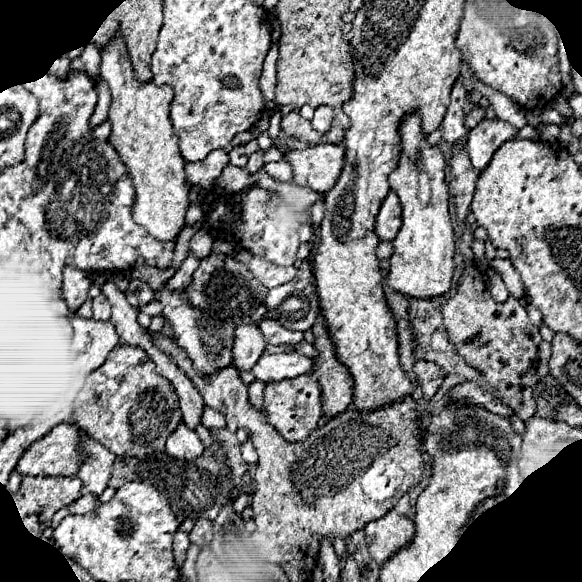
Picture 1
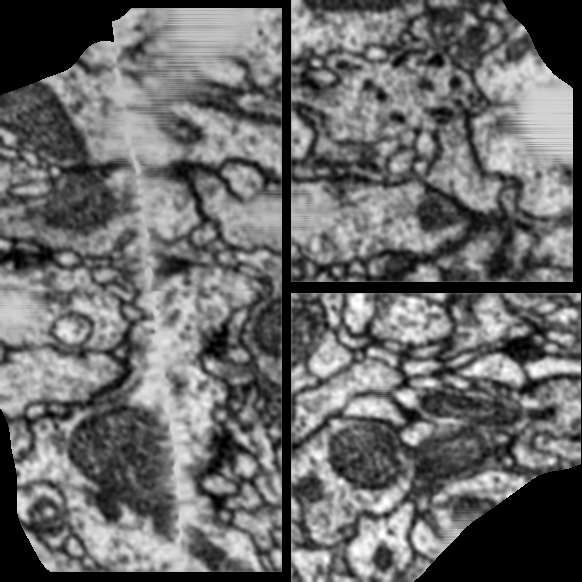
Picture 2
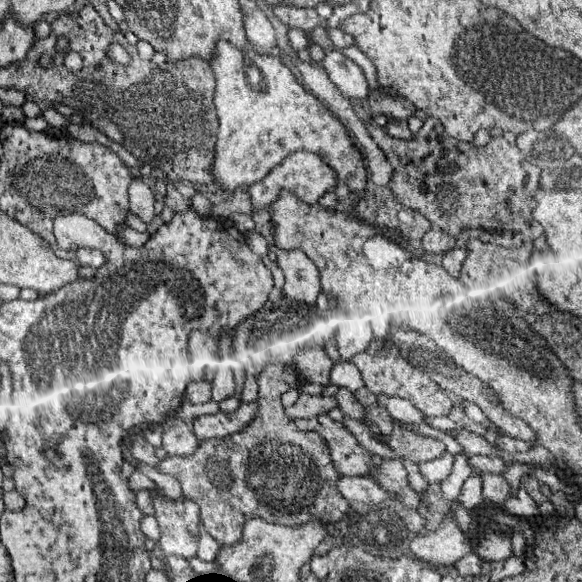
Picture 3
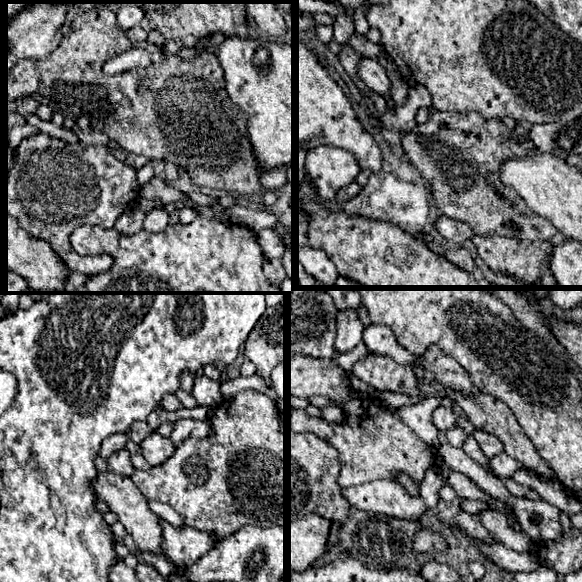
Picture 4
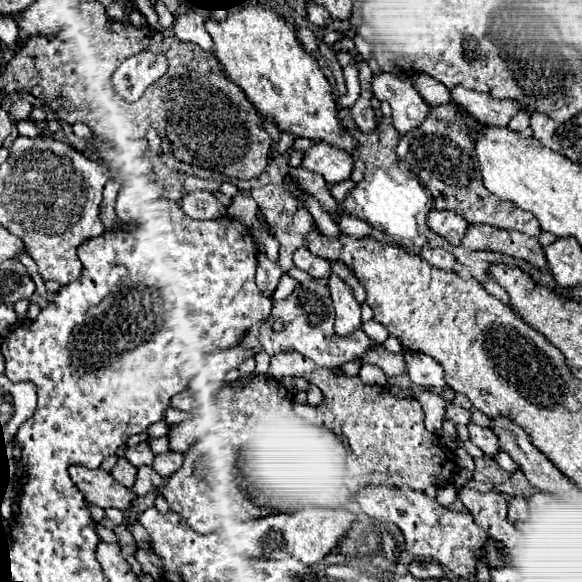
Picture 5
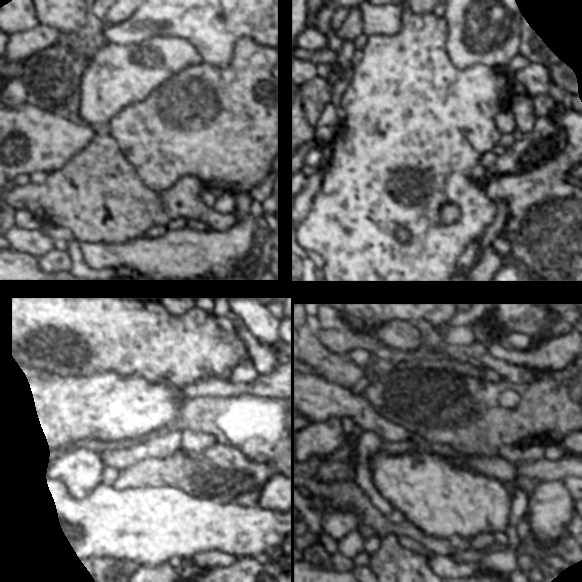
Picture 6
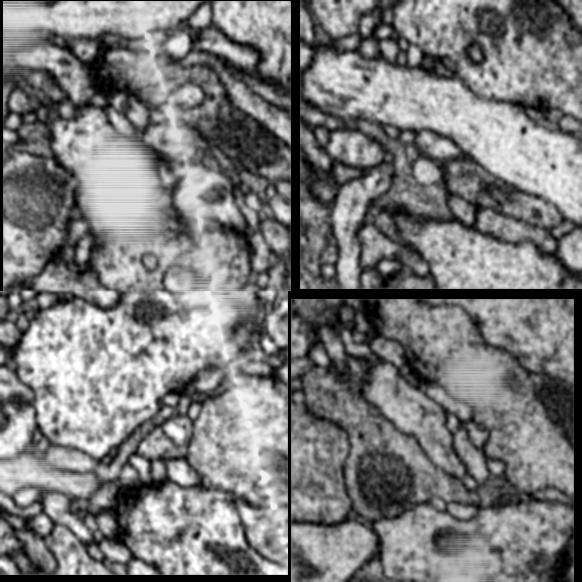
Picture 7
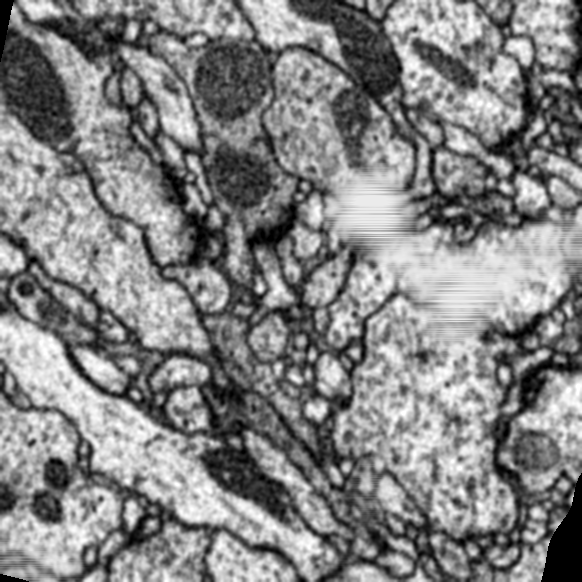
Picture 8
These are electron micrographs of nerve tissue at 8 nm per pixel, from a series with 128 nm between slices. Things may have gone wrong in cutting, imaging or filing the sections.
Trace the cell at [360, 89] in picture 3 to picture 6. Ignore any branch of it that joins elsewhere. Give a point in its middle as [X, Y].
[278, 491]

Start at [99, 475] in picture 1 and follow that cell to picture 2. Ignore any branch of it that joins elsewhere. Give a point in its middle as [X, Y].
[426, 542]

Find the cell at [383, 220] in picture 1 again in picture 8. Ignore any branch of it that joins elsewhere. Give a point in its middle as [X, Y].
[184, 408]

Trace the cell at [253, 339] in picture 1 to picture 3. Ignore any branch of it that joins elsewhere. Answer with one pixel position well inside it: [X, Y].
[272, 471]

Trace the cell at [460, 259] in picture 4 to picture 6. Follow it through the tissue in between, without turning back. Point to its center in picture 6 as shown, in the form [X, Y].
[316, 398]

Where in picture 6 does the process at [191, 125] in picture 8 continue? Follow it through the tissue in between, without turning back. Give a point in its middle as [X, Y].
[241, 253]

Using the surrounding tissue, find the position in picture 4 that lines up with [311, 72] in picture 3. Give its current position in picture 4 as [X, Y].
[326, 64]

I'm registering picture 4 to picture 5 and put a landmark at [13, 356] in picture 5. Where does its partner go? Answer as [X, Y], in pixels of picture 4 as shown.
[3, 352]

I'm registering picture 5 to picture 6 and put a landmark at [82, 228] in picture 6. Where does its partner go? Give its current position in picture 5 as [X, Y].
[428, 429]

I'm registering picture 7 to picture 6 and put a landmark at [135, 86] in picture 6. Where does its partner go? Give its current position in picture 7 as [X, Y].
[300, 532]

